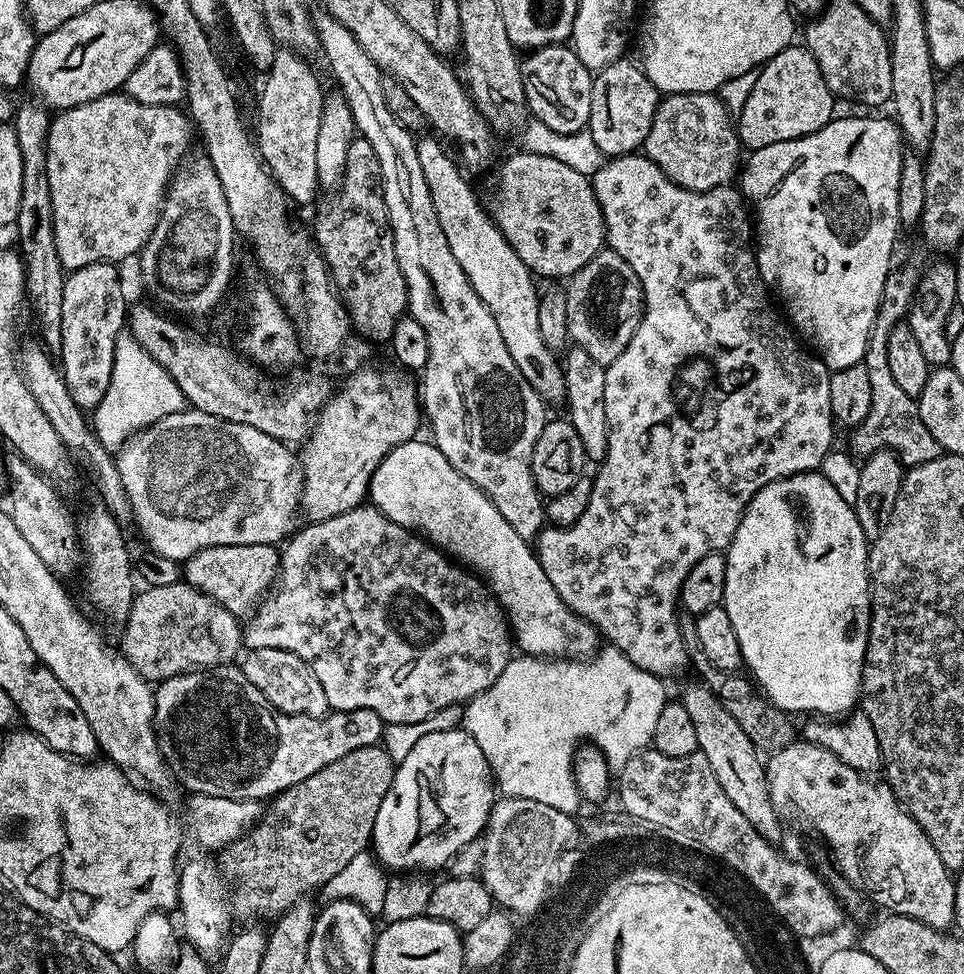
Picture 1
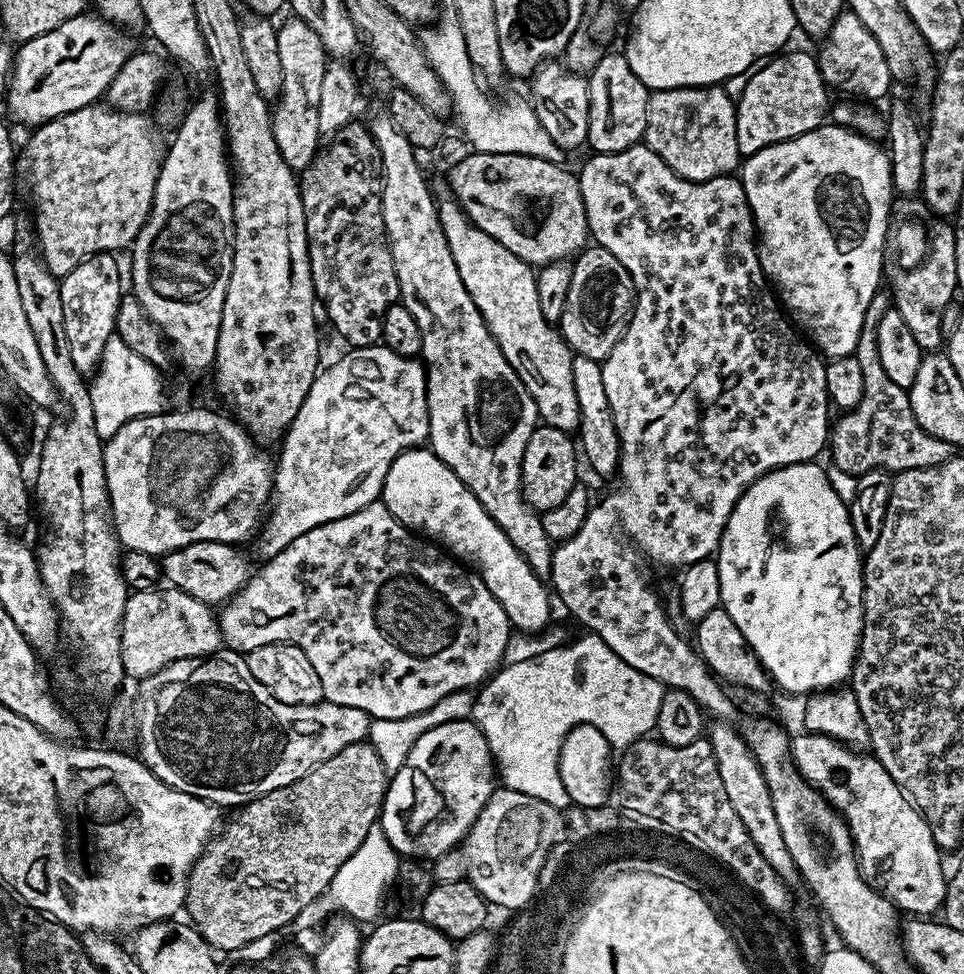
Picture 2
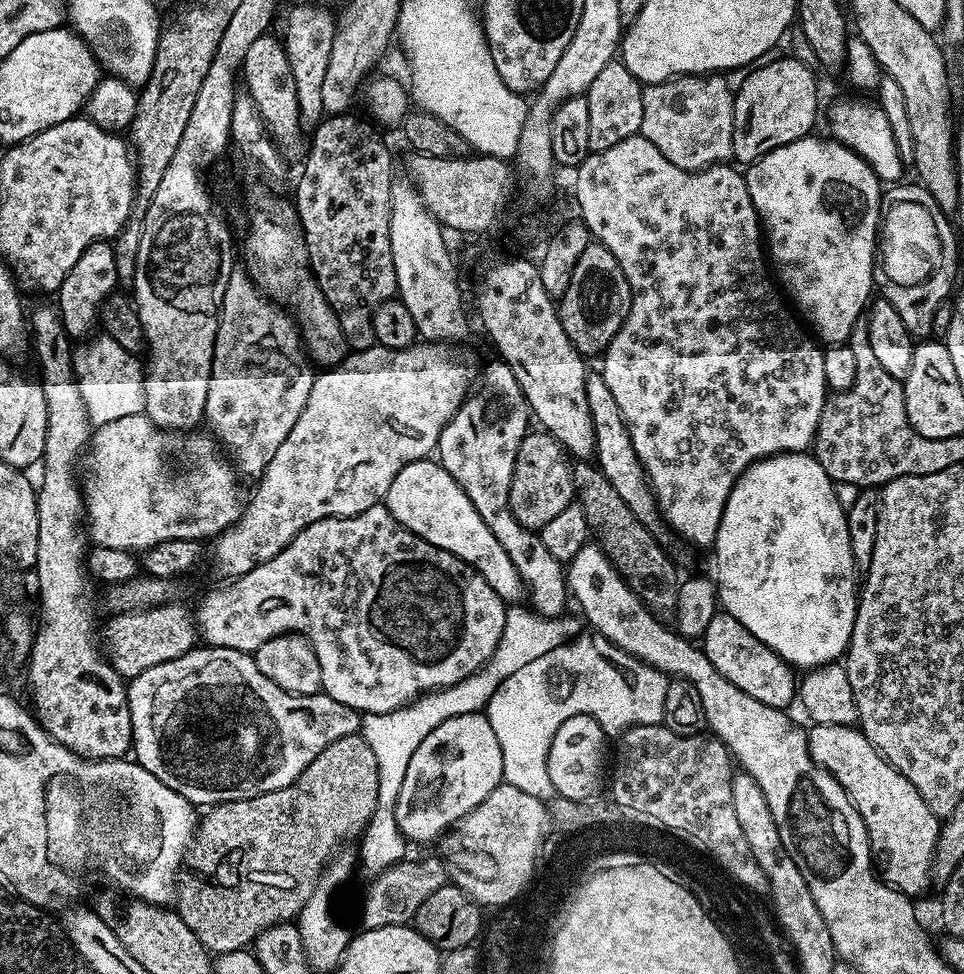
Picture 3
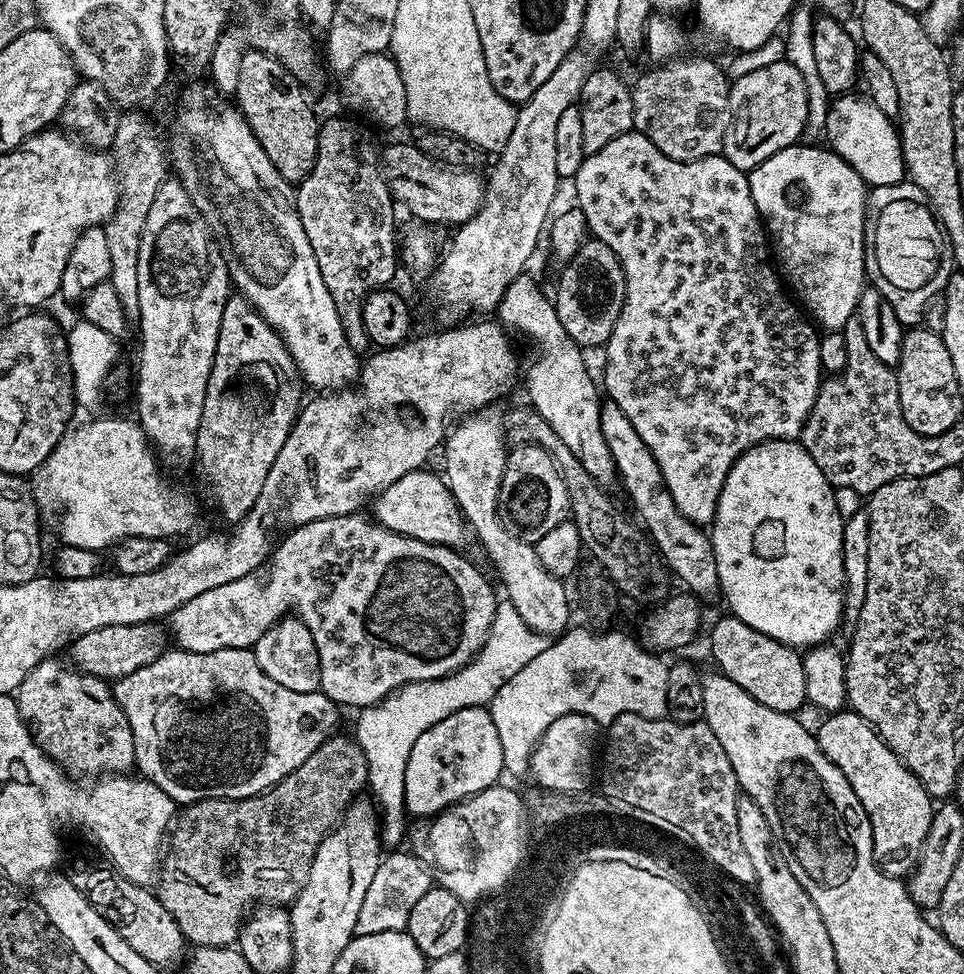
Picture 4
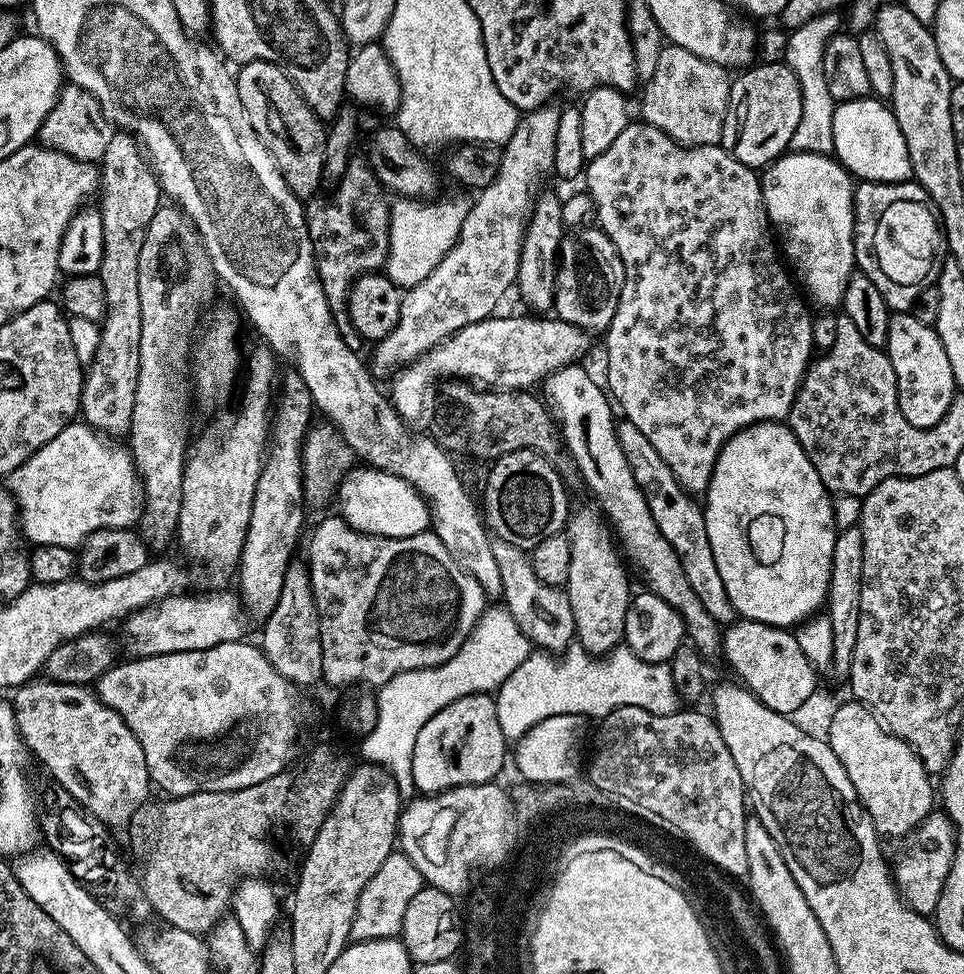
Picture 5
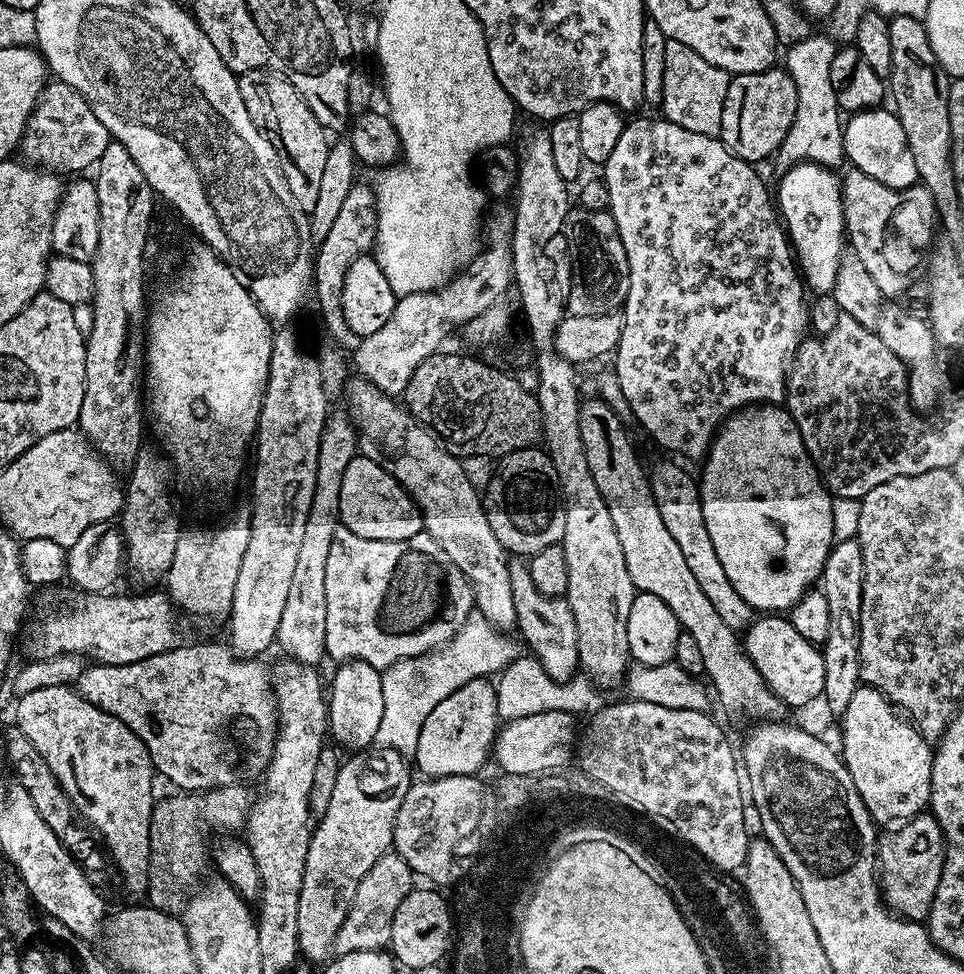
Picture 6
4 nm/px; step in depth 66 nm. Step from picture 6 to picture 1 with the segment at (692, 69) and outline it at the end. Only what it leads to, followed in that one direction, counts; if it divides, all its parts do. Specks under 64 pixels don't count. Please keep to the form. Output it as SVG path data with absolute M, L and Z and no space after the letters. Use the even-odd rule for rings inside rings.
M716 92L665 95L656 108L642 152L675 184L695 192L731 185L742 160L742 145L733 113Z

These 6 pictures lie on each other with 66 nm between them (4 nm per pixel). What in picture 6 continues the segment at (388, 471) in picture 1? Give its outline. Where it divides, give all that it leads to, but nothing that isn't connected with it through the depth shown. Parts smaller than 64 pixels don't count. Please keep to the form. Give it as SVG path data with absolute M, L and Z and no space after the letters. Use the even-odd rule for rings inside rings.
M357 454L350 462L350 466L346 466L346 474L342 474L340 523L354 534L358 534L358 538L370 538L382 542L402 542L402 538L414 538L414 534L422 531L420 508L413 502L412 495L382 465L363 454Z

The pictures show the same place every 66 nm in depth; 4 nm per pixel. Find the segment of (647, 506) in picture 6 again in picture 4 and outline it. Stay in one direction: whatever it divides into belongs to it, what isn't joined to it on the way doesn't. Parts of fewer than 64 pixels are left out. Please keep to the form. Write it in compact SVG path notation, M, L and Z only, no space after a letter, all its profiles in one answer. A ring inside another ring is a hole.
M525 274L514 278L498 307L499 323L513 333L521 332L541 352L541 356L528 368L527 403L538 414L542 414L546 422L550 422L554 434L566 442L568 449L578 454L578 462L586 466L590 478L605 486L615 485L618 480L616 463L614 458L610 458L610 446L606 446L606 438L602 438L601 389L588 373L585 353L580 345L573 342L570 334L566 334L549 293L547 296L530 276Z

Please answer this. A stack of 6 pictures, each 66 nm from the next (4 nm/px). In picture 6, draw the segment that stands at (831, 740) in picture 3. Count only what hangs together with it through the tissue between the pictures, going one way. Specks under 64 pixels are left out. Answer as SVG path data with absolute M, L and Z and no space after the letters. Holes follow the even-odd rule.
M867 686L854 690L838 724L844 765L873 821L892 826L921 815L928 808L934 752L915 724L905 719L877 688Z

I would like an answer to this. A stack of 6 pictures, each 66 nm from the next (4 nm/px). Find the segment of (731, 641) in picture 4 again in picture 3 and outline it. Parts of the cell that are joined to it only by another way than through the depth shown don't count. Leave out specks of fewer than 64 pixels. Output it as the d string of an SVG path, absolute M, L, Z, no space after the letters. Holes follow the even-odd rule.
M718 610L714 618L710 618L710 626L706 626L702 637L702 647L706 658L710 658L710 666L714 666L722 678L734 682L738 690L750 694L750 698L781 710L787 709L787 704L797 699L797 673L777 652L770 650L770 646L758 642L758 638L754 638L754 634L750 634L750 630L728 612Z

